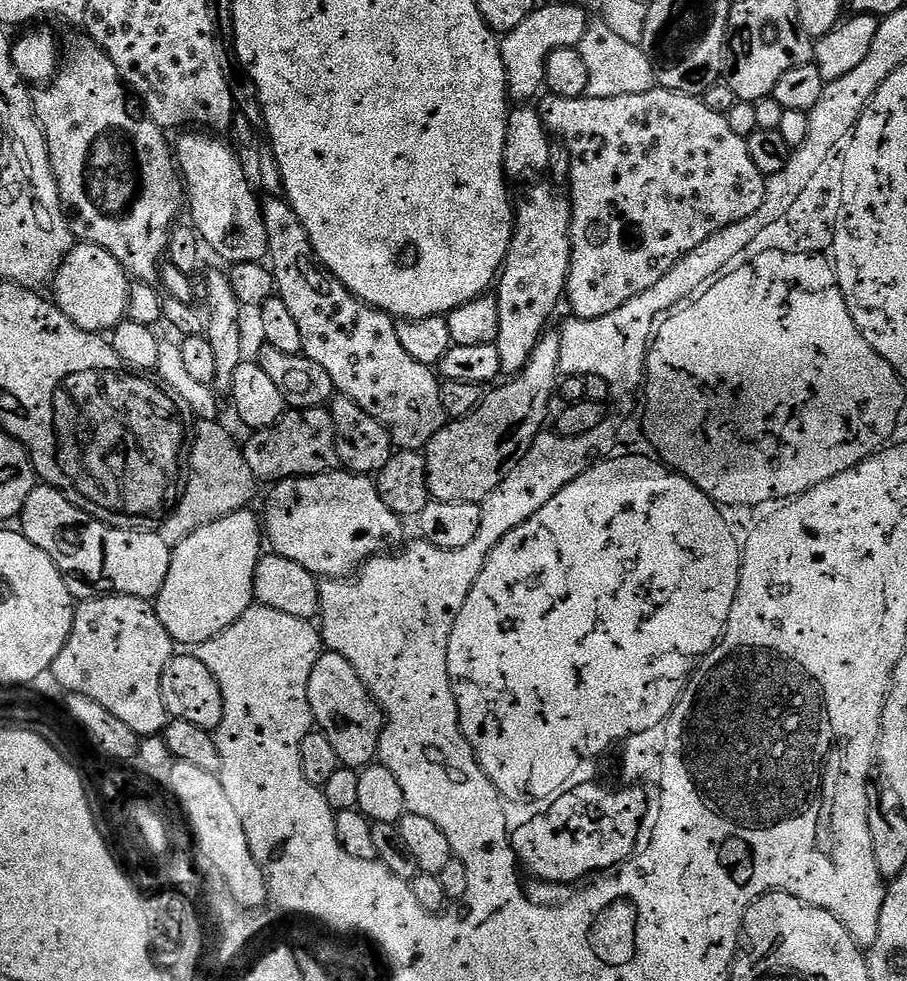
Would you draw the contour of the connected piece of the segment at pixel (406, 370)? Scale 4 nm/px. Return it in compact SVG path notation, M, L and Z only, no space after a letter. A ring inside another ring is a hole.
M265 199L262 204L262 211L264 213L264 225L266 226L266 238L268 239L267 259L270 261L272 277L276 280L276 292L280 300L286 302L286 306L290 310L290 315L298 322L298 331L302 333L303 355L309 356L314 362L318 362L318 366L322 366L322 370L326 370L326 374L330 374L330 382L332 383L333 389L335 389L339 395L358 402L358 406L362 406L362 410L366 410L366 414L370 414L370 418L377 420L378 423L388 431L393 445L395 445L397 449L405 452L420 452L421 450L427 449L428 443L439 434L446 423L444 407L442 406L442 394L440 393L442 384L438 379L437 373L427 364L414 362L414 358L410 358L410 354L406 354L406 350L402 350L402 342L398 342L398 330L396 329L396 320L393 319L393 317L383 312L381 308L372 308L364 300L359 300L351 290L346 286L342 286L342 282L333 272L329 272L328 269L320 263L320 259L316 257L316 251L310 242L310 238L306 234L306 230L302 226L302 222L296 217L291 206L288 205L287 199Z

